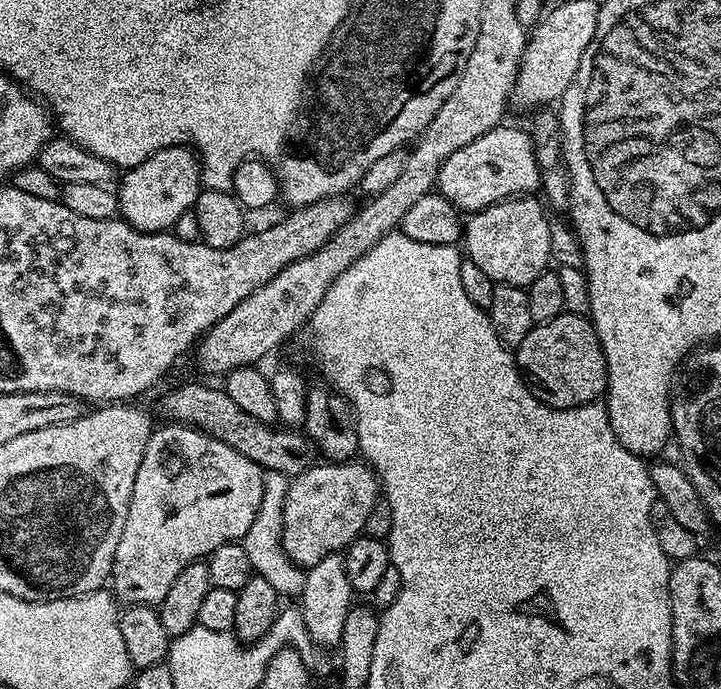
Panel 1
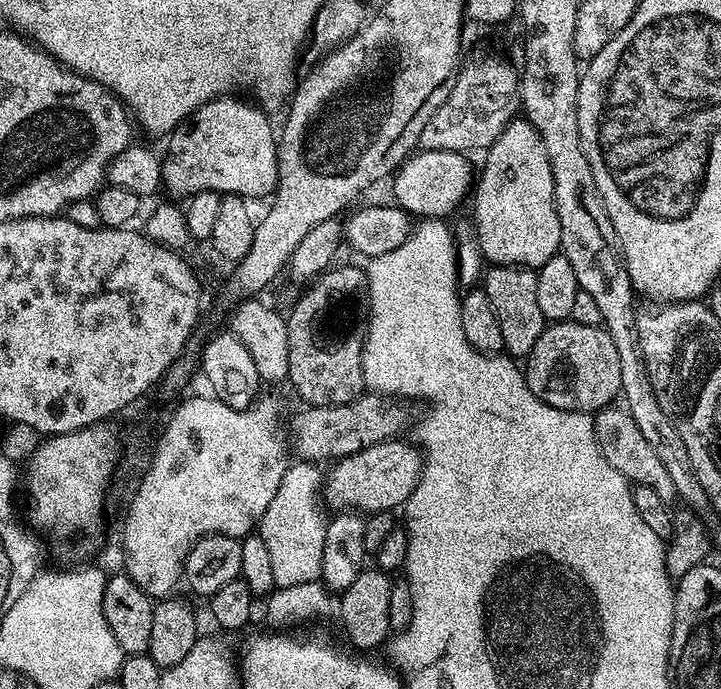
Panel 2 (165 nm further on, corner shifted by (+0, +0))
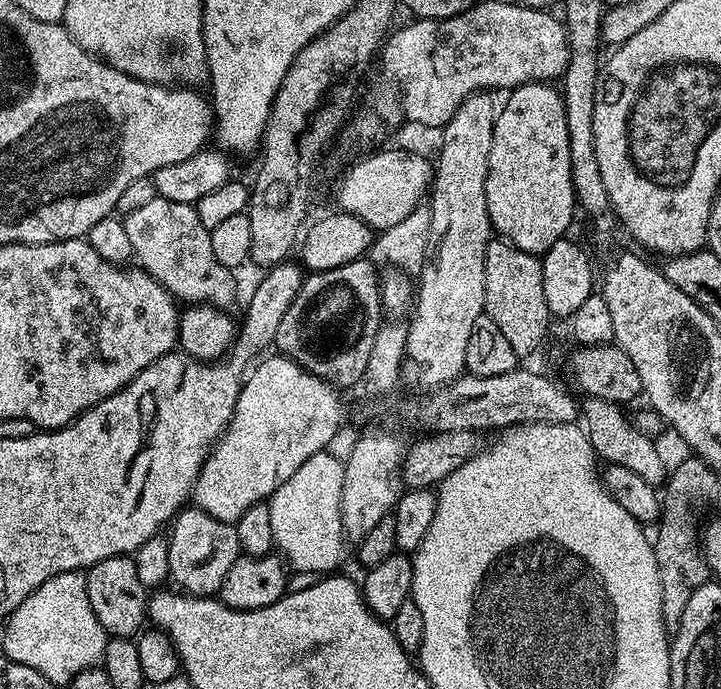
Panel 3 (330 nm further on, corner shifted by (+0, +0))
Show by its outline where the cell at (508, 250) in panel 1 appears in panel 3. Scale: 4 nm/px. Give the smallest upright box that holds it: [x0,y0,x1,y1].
[486,82,578,254]

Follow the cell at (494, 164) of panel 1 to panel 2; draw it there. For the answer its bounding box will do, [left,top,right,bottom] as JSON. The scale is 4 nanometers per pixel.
[391,150,474,218]

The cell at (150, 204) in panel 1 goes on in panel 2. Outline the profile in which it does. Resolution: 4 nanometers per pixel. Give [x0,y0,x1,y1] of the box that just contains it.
[162,94,280,198]

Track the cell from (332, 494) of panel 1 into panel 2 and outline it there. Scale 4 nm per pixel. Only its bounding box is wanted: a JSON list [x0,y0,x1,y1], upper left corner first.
[322,438,422,514]

